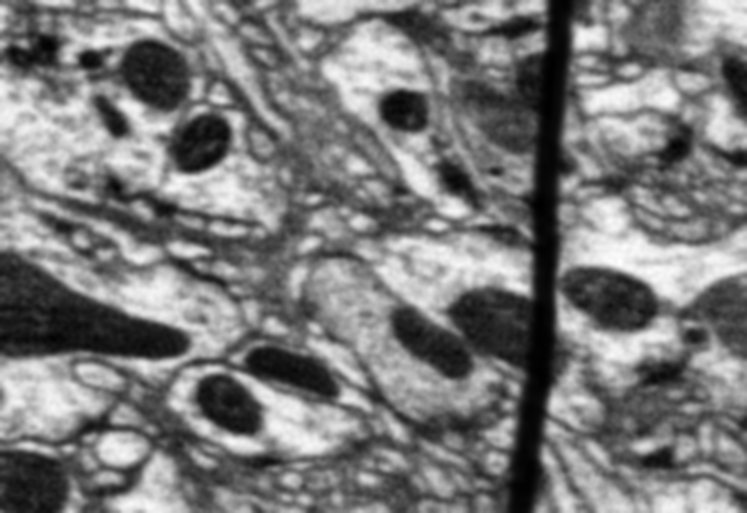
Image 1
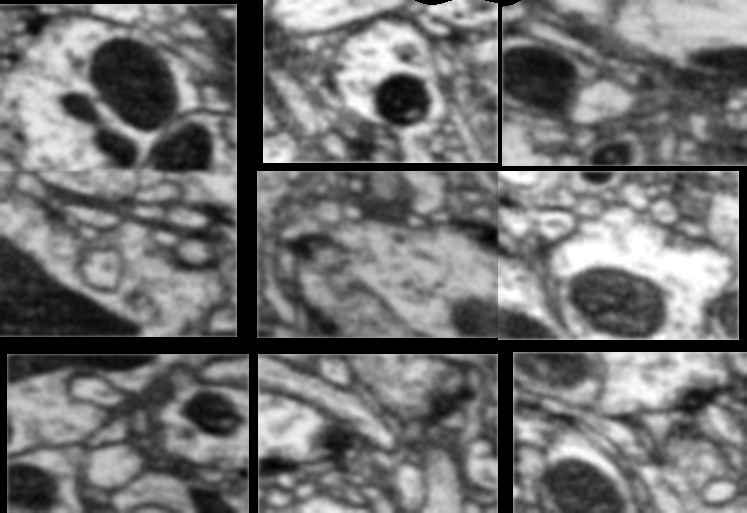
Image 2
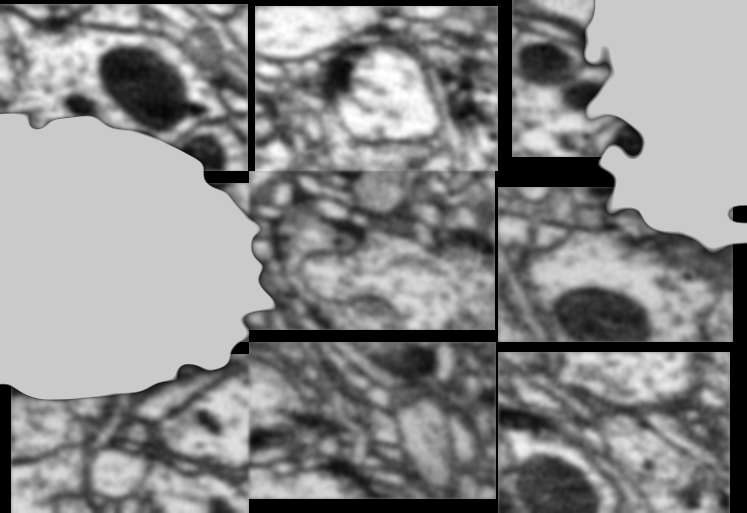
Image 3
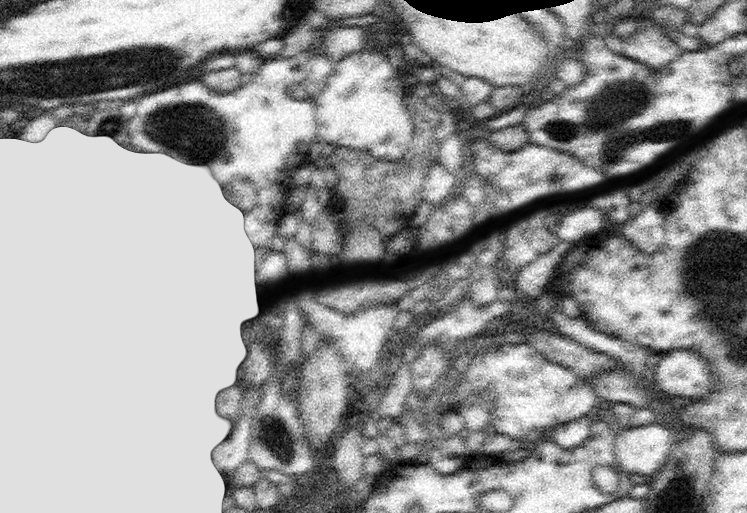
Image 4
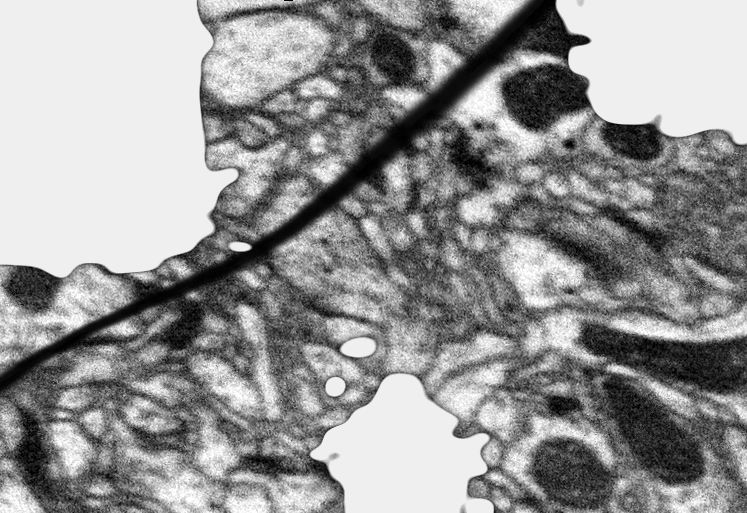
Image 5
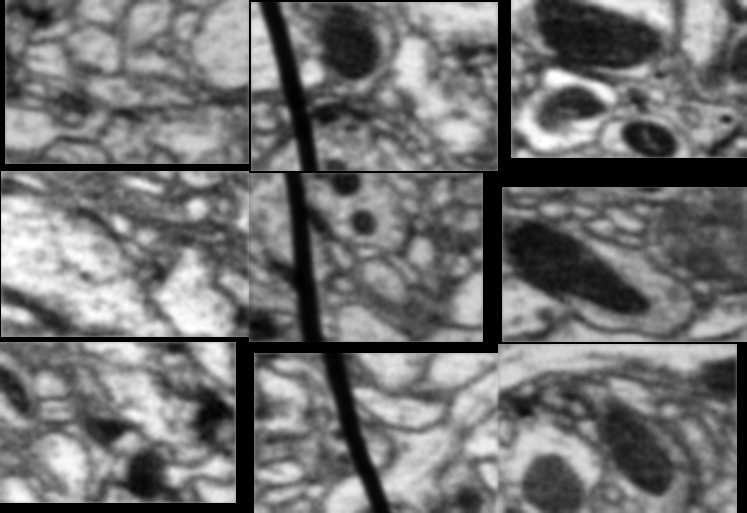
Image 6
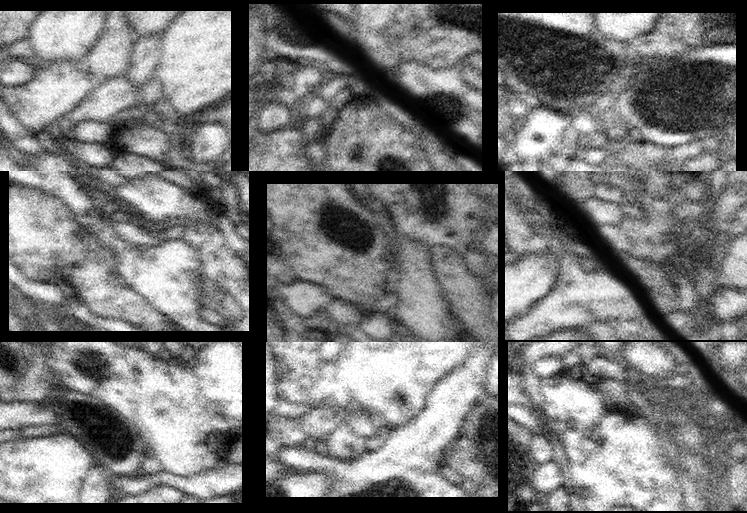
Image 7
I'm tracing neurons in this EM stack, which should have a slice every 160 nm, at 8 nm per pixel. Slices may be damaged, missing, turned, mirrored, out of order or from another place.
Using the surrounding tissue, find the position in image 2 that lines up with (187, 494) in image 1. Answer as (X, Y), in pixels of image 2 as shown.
(181, 503)

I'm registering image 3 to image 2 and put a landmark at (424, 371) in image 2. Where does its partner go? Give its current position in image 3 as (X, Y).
(412, 346)

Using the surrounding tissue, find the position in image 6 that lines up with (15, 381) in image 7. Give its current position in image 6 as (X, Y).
(11, 383)

